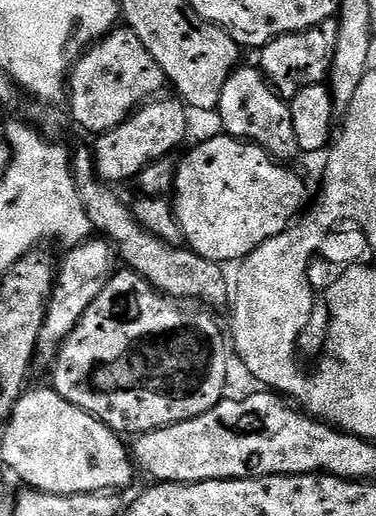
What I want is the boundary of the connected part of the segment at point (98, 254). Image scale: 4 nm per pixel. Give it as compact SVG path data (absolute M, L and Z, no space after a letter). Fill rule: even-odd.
M89 238L83 244L69 247L64 261L59 261L56 283L52 286L52 296L48 299L48 309L42 330L38 334L35 359L51 365L62 342L74 330L74 326L86 314L90 302L102 294L106 282L114 275L118 257L111 244L103 238ZM113 267L113 268L112 268Z

